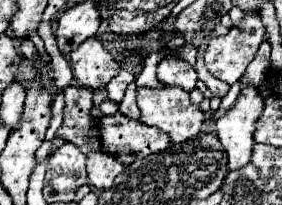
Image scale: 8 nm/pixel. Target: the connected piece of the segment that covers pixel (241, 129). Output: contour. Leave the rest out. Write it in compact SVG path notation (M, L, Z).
M248 82L240 84L236 104L216 120L216 130L228 154L228 170L238 170L250 162L254 146L254 124L262 114L264 98L260 90Z

